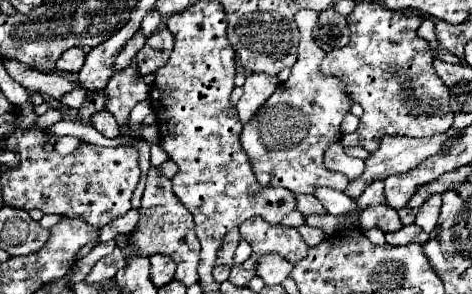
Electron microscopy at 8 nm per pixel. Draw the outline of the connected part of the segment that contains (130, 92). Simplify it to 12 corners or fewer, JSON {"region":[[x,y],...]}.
{"region":[[135,59],[109,79],[105,109],[121,127],[131,109],[149,99]]}

